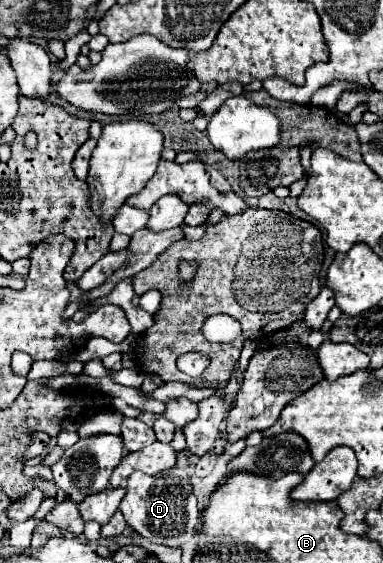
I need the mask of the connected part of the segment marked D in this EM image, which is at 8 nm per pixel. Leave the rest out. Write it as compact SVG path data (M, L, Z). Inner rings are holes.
M173 467L159 475L143 475L141 471L133 471L127 477L125 489L127 493L121 499L119 509L125 515L127 525L147 537L151 543L181 547L195 535L195 525L199 523L199 507L187 471L179 467Z

